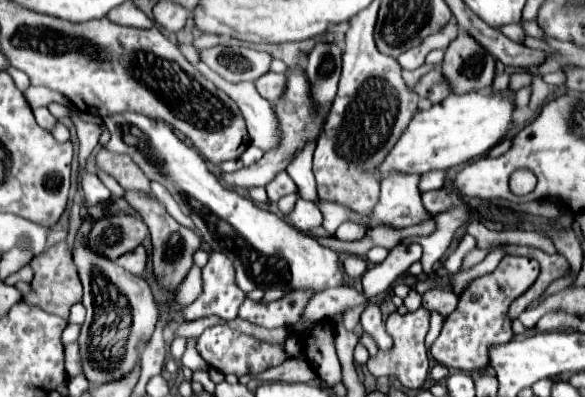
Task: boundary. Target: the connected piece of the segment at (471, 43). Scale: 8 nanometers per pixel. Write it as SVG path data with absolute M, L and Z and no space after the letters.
M460 31L458 37L448 45L442 61L442 73L454 83L454 93L486 89L494 81L496 59L474 41L472 35Z

